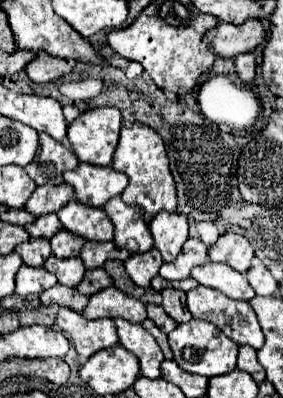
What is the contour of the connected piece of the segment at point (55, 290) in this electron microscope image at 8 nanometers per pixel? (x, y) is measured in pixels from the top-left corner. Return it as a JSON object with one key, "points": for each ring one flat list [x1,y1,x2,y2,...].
{"points":[[55,284,53,288,45,290,41,294,41,304,43,306,51,306,51,304,57,304,57,306,67,306,67,308,73,308,75,312,81,312,87,304,87,296,81,296,77,292,77,288,69,288,69,286,63,286,63,284]]}

